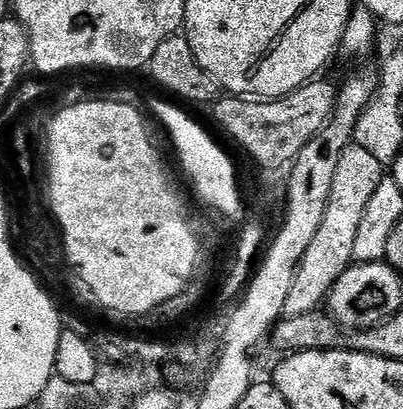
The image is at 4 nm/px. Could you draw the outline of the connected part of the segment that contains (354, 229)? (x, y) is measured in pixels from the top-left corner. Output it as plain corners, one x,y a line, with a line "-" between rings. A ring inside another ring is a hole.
355,142
349,144
342,152
337,173
334,174
330,202
327,203
326,208
326,218
322,220
318,234
314,236
310,246
307,247
300,268
296,272
290,298
286,298
283,317
301,317
302,314
317,311
323,305
332,291
334,282
353,263
354,243
356,243
360,222
364,218
366,207
368,207
373,194
376,193
385,176
385,165
378,162
378,158
374,154
361,148

